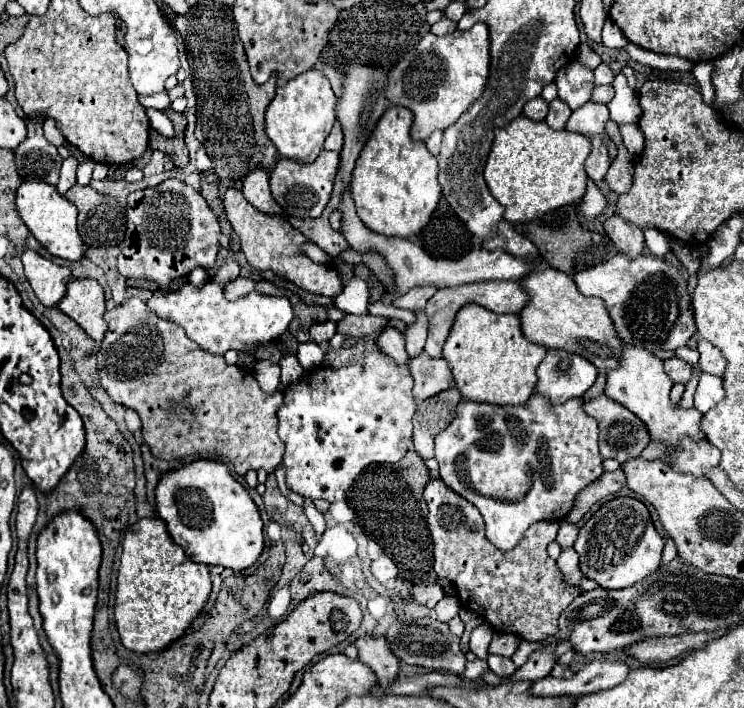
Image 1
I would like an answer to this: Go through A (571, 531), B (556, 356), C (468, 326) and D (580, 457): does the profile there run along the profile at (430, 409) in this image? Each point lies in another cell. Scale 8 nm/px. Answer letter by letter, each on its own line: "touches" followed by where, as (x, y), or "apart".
A: apart
B: apart
C: touches (459, 391)
D: touches (445, 428)

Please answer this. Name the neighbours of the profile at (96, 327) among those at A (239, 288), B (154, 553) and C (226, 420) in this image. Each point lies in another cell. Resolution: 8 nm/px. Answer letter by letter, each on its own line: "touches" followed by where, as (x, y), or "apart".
A: apart
B: apart
C: touches (105, 327)

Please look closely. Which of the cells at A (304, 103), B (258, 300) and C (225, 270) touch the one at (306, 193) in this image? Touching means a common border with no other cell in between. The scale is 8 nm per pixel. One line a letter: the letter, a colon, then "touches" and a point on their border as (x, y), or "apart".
A: touches (301, 162)
B: apart
C: apart

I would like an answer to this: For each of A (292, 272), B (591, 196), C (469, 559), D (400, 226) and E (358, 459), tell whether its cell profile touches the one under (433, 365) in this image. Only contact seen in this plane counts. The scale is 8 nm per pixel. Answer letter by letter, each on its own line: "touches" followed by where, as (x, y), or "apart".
A: apart
B: apart
C: apart
D: apart
E: touches (413, 382)

